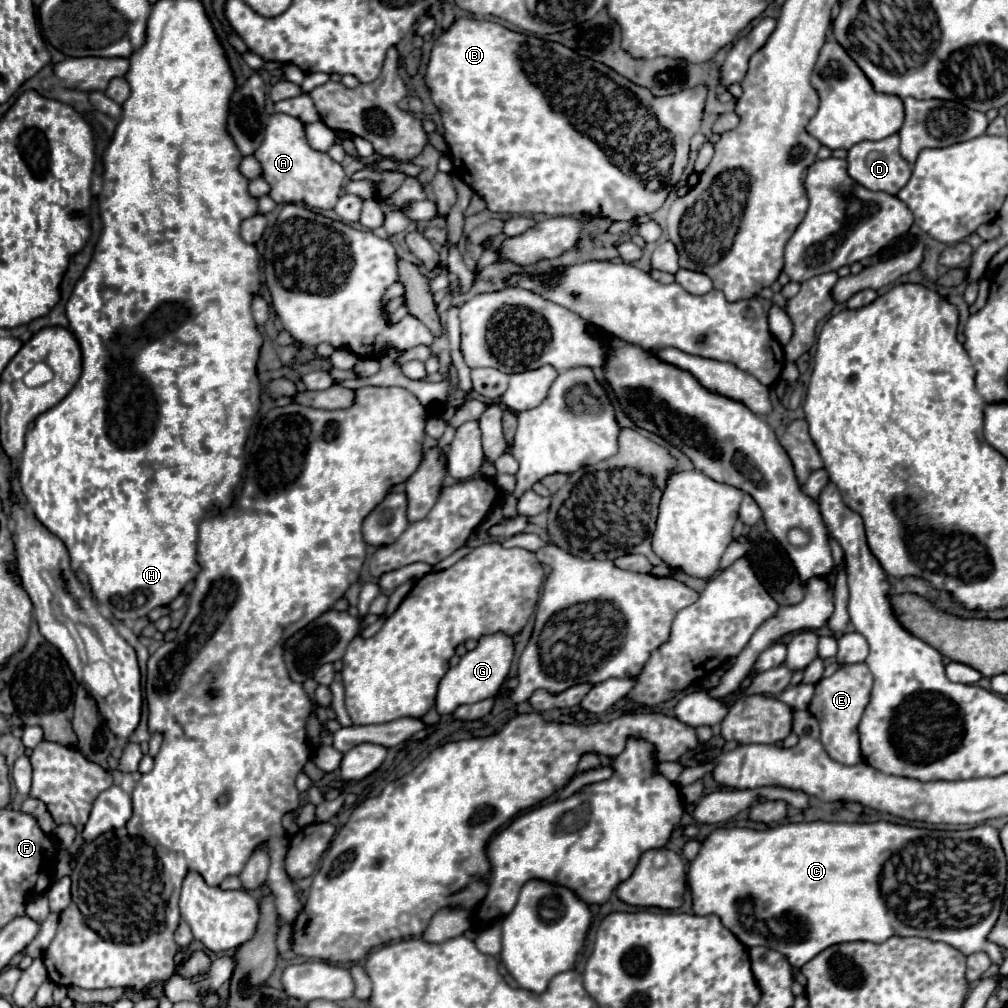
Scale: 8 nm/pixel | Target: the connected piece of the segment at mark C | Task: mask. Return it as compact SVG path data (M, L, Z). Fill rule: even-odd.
M800 822L780 824L770 830L716 828L702 840L696 860L690 862L688 882L692 888L692 908L698 916L716 914L744 946L766 946L784 954L794 968L802 968L832 944L854 940L880 944L894 934L946 942L964 954L984 952L992 962L1000 964L1002 954L994 950L1000 946L988 940L988 932L1000 916L1006 882L1006 858L998 830L988 824L956 832L912 828L892 822ZM782 914L798 916L804 922L796 934L800 942L784 942L770 934L768 922Z

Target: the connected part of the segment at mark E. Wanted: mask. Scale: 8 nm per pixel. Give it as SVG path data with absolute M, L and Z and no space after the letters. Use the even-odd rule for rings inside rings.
M864 662L858 664L846 664L838 672L834 672L828 678L822 678L816 684L814 700L810 702L810 712L816 714L822 730L822 744L830 758L834 758L840 764L858 764L862 760L860 754L860 736L858 736L858 724L860 716L864 714L864 708L868 706L872 692L872 674Z

